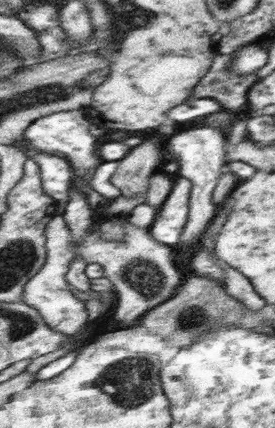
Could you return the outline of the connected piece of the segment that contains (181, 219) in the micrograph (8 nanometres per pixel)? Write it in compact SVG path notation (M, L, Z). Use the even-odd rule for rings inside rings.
M174 176L173 184L166 201L156 211L153 224L154 237L166 245L176 247L185 231L189 216L189 196L192 183L189 178Z

